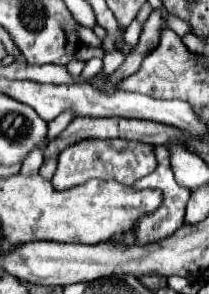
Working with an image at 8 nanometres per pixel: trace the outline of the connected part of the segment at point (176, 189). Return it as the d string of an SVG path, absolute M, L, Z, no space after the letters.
M154 146L154 152L156 152L156 158L158 158L158 168L148 174L146 178L140 178L134 182L132 188L136 190L142 190L142 188L158 188L162 190L164 194L164 200L162 200L162 206L142 218L138 218L136 222L136 228L134 228L134 236L136 236L136 244L138 246L148 246L148 244L154 244L154 242L160 242L168 236L172 236L182 224L184 224L184 214L186 214L186 202L190 200L190 190L180 186L174 178L174 172L172 172L172 164L170 164L170 150L168 146Z

